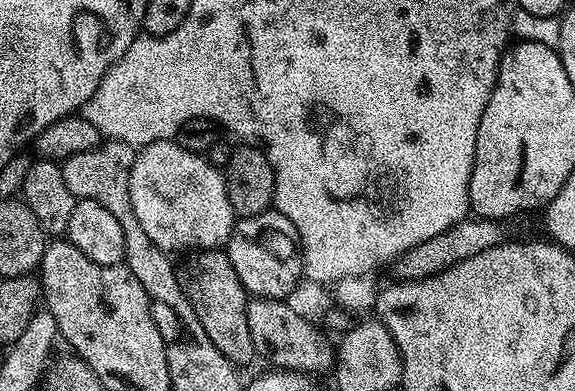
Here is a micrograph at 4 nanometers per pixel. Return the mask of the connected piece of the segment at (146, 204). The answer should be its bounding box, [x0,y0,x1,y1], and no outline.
[130,139,237,253]

